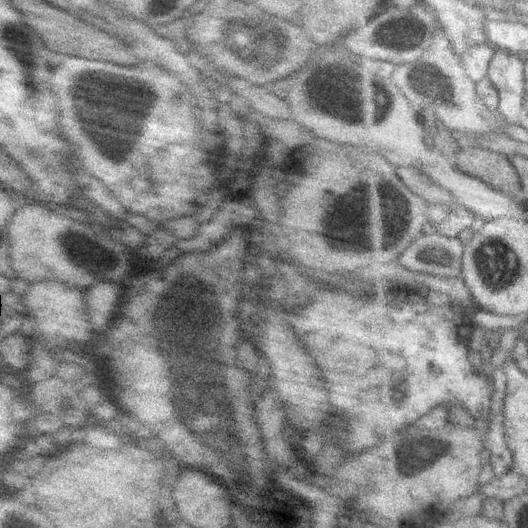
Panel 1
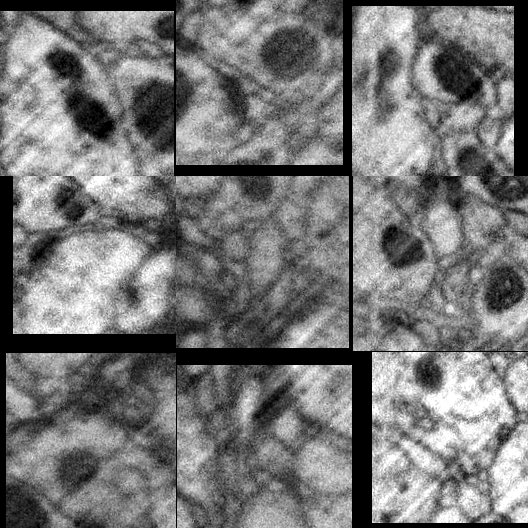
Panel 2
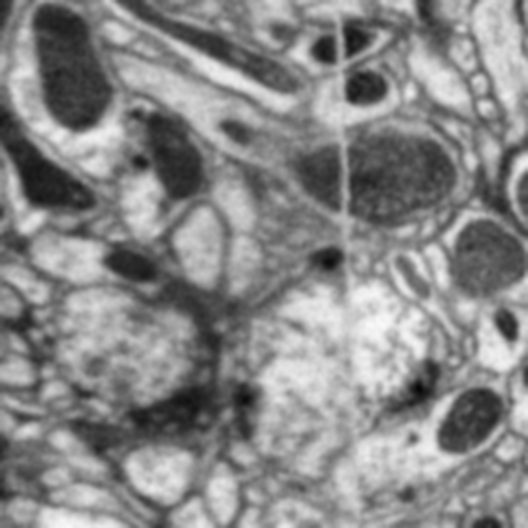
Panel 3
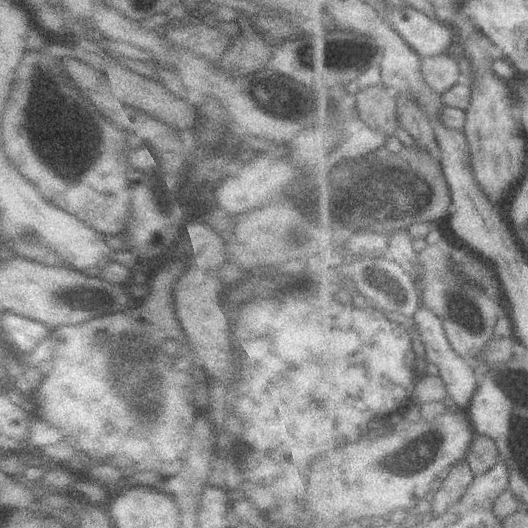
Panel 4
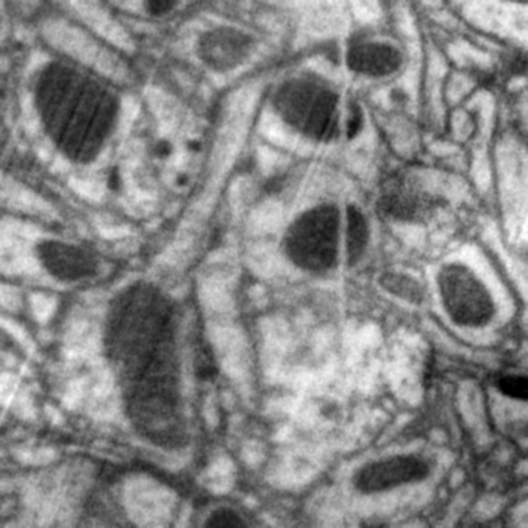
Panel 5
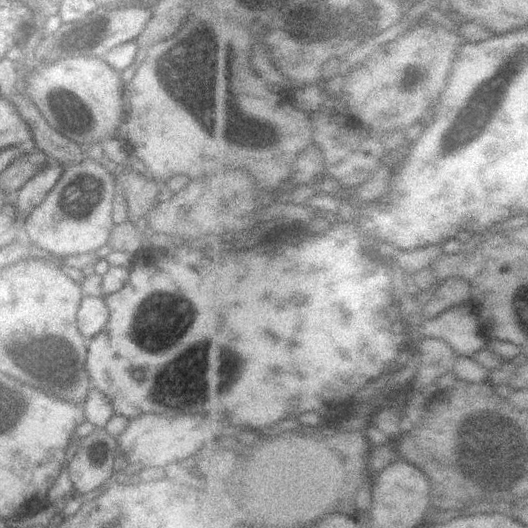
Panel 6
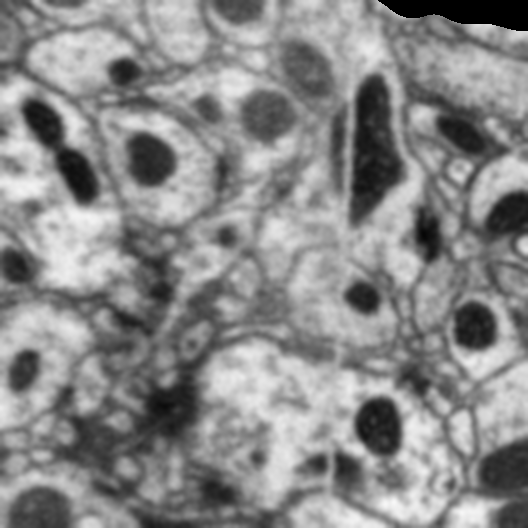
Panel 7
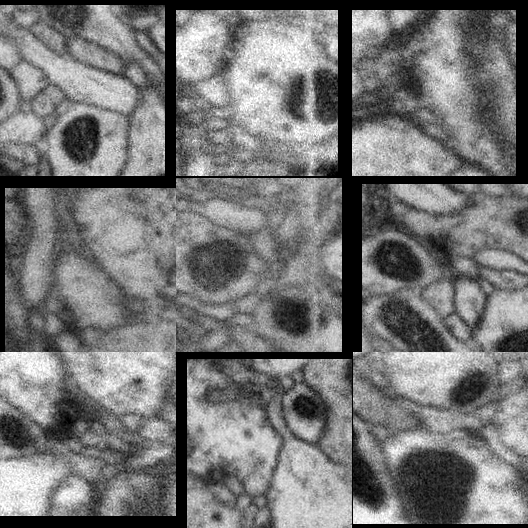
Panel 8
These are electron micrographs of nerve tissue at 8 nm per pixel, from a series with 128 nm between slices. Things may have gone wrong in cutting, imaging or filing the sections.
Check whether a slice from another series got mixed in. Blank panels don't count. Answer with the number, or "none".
none

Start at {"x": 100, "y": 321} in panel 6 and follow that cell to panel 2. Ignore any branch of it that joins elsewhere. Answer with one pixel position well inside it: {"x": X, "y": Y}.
{"x": 522, "y": 380}

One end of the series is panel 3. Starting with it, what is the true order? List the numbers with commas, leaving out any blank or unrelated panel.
3, 4, 5, 1, 8, 2, 7, 6

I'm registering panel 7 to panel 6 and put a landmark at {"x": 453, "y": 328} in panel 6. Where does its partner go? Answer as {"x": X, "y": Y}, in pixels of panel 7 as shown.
{"x": 94, "y": 408}

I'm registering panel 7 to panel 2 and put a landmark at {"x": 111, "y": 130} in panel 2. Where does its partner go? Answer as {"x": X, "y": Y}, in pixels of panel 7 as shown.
{"x": 77, "y": 168}

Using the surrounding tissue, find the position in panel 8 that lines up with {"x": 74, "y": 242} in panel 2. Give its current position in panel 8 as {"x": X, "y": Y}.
{"x": 10, "y": 465}

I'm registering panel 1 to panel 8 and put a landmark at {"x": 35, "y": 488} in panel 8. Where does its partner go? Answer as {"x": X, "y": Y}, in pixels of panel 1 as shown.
{"x": 92, "y": 297}

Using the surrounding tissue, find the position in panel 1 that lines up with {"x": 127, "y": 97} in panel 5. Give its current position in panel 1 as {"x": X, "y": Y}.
{"x": 151, "y": 92}

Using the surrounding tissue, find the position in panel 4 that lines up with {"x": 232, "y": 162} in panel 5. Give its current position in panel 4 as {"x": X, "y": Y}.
{"x": 212, "y": 159}

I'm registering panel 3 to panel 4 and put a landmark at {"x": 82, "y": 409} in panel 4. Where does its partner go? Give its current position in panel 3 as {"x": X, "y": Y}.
{"x": 94, "y": 368}

